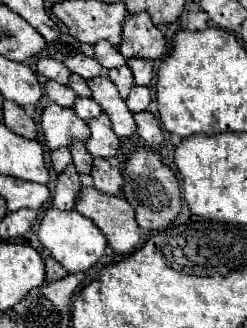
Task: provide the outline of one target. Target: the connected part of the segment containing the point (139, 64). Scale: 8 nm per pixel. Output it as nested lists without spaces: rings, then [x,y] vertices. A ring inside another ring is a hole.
[[[144,58],[132,60],[132,62],[128,62],[128,66],[134,72],[134,82],[138,86],[148,86],[150,80],[154,78],[154,70],[152,70],[152,62],[150,60],[144,60]]]

